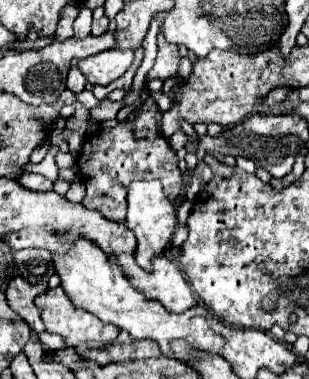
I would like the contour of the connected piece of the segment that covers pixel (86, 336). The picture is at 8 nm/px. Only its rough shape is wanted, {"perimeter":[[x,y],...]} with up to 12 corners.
{"perimeter":[[61,286],[37,296],[47,332],[67,346],[111,344],[117,326],[73,306]]}

